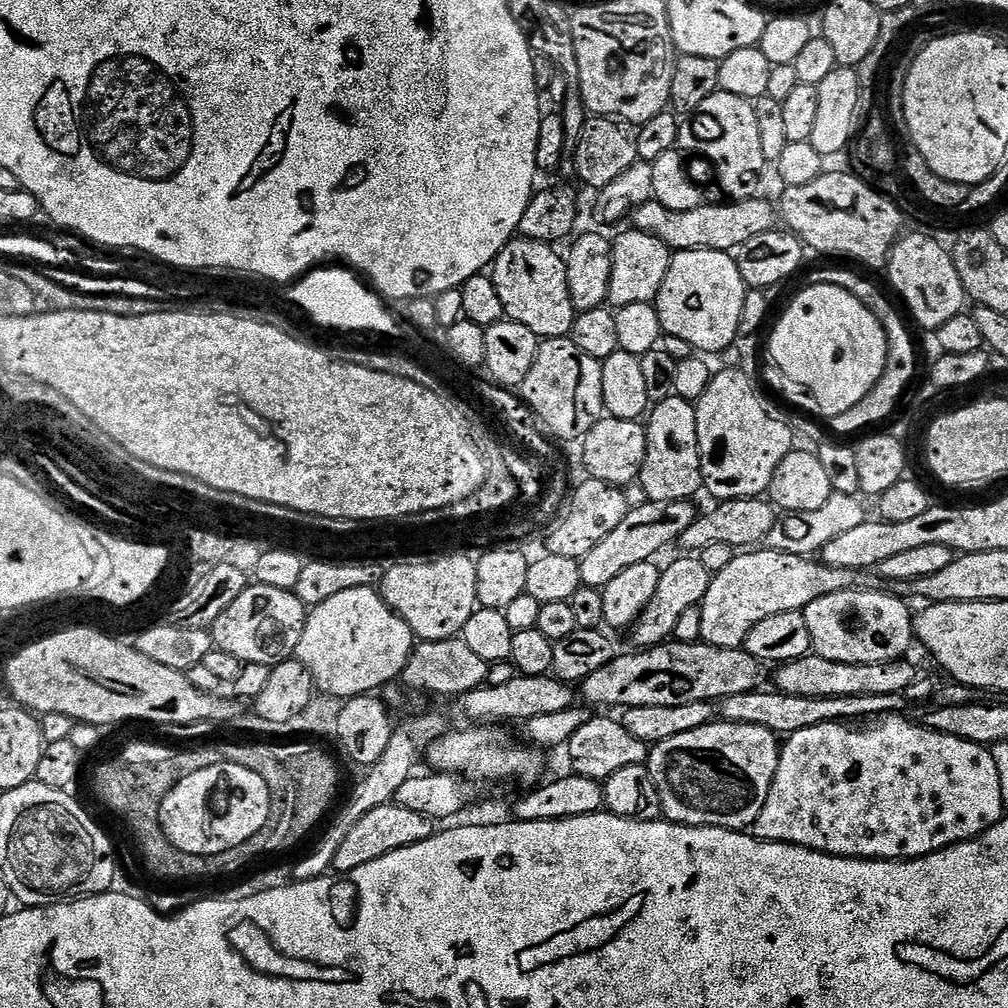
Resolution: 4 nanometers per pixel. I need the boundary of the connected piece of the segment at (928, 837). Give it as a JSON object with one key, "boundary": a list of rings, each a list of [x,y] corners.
{"boundary":[[[885,714],[873,719],[865,728],[856,729],[844,722],[835,724],[819,724],[810,726],[810,730],[798,730],[793,736],[783,741],[780,750],[778,770],[774,774],[774,782],[770,786],[770,794],[766,798],[766,806],[762,806],[762,814],[758,814],[756,823],[750,832],[758,840],[770,840],[778,844],[796,844],[799,848],[812,848],[816,852],[827,852],[830,856],[847,856],[861,860],[917,860],[919,856],[940,852],[951,844],[960,844],[964,840],[973,840],[990,830],[999,820],[1005,819],[1006,807],[1002,798],[1002,782],[999,781],[998,766],[991,751],[983,744],[975,744],[962,738],[954,738],[950,734],[936,732],[933,728],[925,728],[923,723],[907,720],[904,714]]]}

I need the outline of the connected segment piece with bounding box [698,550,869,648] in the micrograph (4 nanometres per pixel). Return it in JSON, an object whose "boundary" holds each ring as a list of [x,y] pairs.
{"boundary":[[[744,550],[733,555],[730,566],[726,570],[713,575],[710,586],[706,590],[706,598],[698,605],[702,614],[702,634],[700,640],[710,646],[719,648],[739,648],[744,643],[746,634],[762,622],[762,618],[770,618],[774,614],[787,612],[803,612],[810,602],[822,598],[826,594],[841,592],[847,588],[859,589],[868,580],[869,573],[858,568],[835,568],[816,558],[795,556],[794,554],[767,554],[755,556],[755,551]]]}

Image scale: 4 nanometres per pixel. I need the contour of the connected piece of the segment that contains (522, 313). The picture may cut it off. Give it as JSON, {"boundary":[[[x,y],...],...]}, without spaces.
{"boundary":[[[513,238],[508,241],[502,251],[497,254],[490,268],[494,282],[494,290],[498,290],[498,299],[502,301],[502,310],[507,319],[526,326],[526,330],[534,330],[534,334],[545,340],[553,340],[559,336],[571,337],[572,327],[578,319],[576,307],[572,305],[572,295],[568,285],[568,266],[563,255],[555,252],[551,243]]]}

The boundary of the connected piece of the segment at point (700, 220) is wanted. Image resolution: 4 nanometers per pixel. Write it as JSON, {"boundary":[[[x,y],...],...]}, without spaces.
{"boundary":[[[653,198],[644,205],[637,206],[631,213],[630,220],[636,223],[633,224],[635,231],[654,234],[654,238],[658,238],[676,252],[714,250],[731,253],[746,242],[750,242],[750,238],[758,234],[766,234],[777,227],[777,205],[773,201],[771,204],[768,200],[760,199],[724,202],[728,204],[705,202],[699,204],[694,210],[666,210],[666,206],[662,206]]]}

